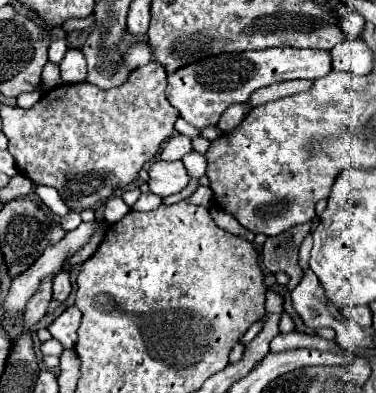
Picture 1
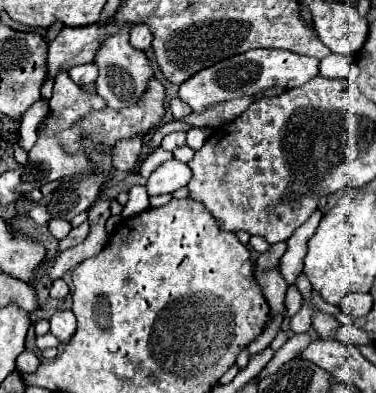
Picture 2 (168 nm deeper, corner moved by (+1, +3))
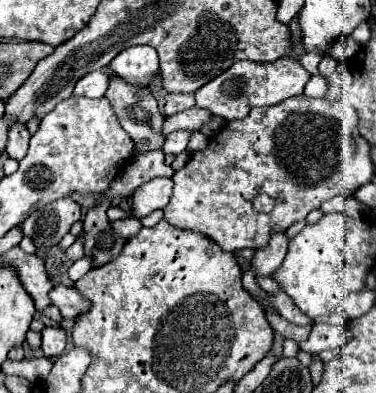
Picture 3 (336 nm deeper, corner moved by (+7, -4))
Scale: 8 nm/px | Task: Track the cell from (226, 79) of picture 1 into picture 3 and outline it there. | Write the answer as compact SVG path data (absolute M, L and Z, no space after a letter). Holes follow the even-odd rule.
M277 59L273 63L253 63L253 61L237 61L233 67L205 83L195 91L195 105L211 111L213 115L219 115L227 121L243 119L253 107L267 107L281 103L289 97L301 95L305 89L305 83L309 81L309 73L303 69L303 65L297 59Z

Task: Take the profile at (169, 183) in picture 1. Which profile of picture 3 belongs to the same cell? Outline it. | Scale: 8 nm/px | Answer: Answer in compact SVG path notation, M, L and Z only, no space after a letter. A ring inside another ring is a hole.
M155 177L147 183L143 183L135 193L133 193L133 211L135 217L141 219L149 215L155 209L161 209L169 203L173 193L173 179L167 177Z

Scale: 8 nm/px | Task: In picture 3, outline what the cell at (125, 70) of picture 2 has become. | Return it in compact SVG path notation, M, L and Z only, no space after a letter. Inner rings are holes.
M105 67L107 77L109 77L109 87L105 91L105 99L111 103L121 127L131 135L131 139L137 143L137 151L145 153L151 149L157 149L163 145L163 135L161 135L161 123L163 123L163 115L157 109L157 101L151 93L149 87L141 87L141 85L131 85L125 79L121 79L119 75L115 75L111 71L111 67ZM147 141L147 145L143 145Z

